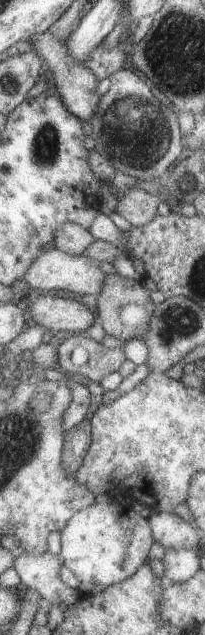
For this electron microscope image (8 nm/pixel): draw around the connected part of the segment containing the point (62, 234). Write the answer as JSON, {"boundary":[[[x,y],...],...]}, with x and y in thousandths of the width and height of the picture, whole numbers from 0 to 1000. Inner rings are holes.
{"boundary":[[[298,351],[268,364],[268,389],[337,402],[376,402],[376,405],[415,402],[415,395],[444,389],[454,380],[463,380],[463,370],[405,354]]]}

